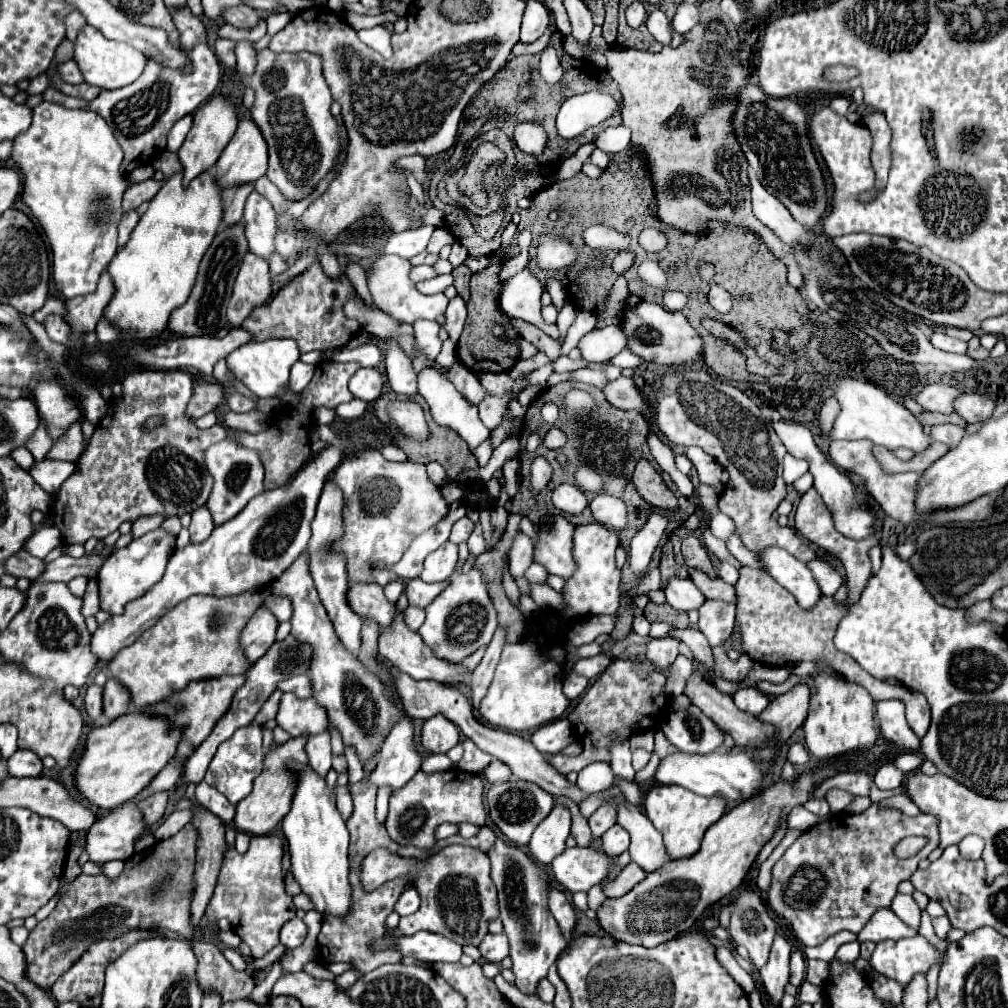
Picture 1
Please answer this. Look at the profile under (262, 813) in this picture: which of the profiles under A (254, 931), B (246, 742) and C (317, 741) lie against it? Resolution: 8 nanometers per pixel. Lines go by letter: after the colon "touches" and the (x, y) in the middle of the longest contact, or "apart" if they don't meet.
A: touches (261, 835)
B: touches (255, 777)
C: touches (305, 751)

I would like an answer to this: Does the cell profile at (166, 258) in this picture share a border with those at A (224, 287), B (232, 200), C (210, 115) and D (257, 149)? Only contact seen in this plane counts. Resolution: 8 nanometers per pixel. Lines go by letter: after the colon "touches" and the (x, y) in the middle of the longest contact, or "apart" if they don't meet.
A: touches (195, 279)
B: touches (221, 209)
C: touches (191, 179)
D: touches (213, 181)

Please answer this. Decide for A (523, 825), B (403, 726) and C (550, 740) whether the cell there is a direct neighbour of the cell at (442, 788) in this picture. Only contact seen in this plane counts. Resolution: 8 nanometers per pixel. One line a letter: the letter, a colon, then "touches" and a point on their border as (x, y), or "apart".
A: touches (486, 808)
B: touches (406, 782)
C: apart

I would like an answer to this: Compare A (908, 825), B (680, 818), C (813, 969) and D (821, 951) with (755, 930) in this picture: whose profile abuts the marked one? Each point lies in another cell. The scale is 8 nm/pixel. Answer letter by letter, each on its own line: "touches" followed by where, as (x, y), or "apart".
A: touches (766, 902)
B: apart
C: apart
D: apart

